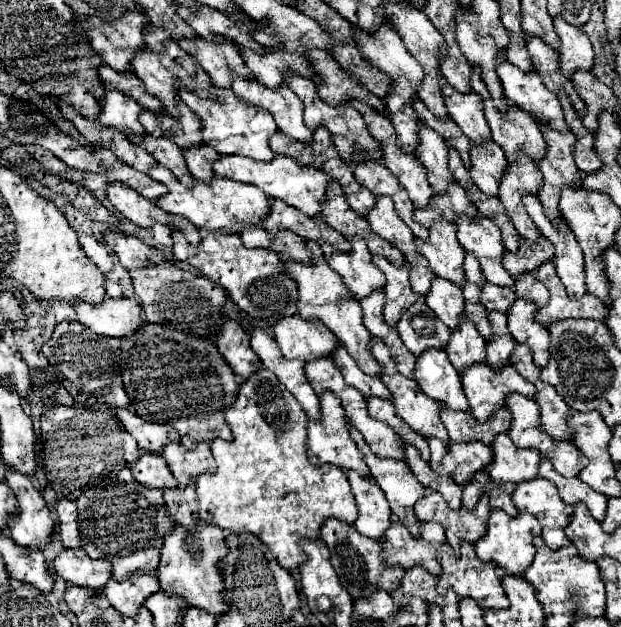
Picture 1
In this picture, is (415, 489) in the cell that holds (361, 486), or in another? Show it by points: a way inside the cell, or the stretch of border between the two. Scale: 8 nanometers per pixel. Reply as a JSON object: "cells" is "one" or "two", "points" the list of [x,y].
{"cells":"two","points":[[369,476],[376,480],[380,489],[384,492],[394,517]]}

